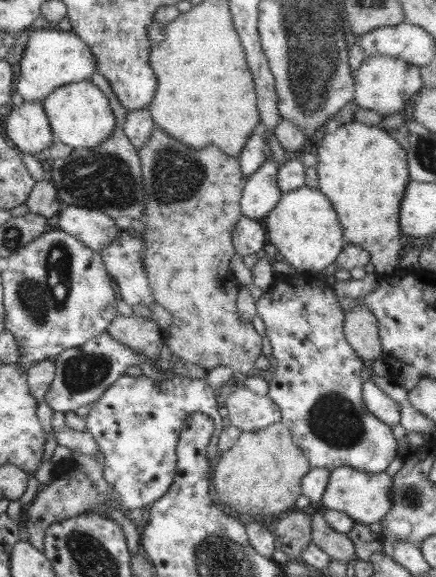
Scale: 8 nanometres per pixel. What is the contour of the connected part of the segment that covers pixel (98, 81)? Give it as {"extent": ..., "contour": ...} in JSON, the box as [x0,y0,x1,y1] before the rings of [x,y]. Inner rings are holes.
{"extent":[51,73,146,220],"contour":[[[93,73],[90,81],[98,86],[109,99],[111,110],[114,112],[116,127],[111,136],[103,140],[95,148],[73,148],[70,155],[55,158],[51,168],[52,183],[59,191],[58,199],[77,207],[94,208],[105,212],[113,219],[127,216],[131,220],[142,219],[146,209],[146,196],[142,170],[140,169],[140,156],[130,140],[125,136],[123,123],[128,111],[119,102],[113,92],[109,81],[99,73]]]}

